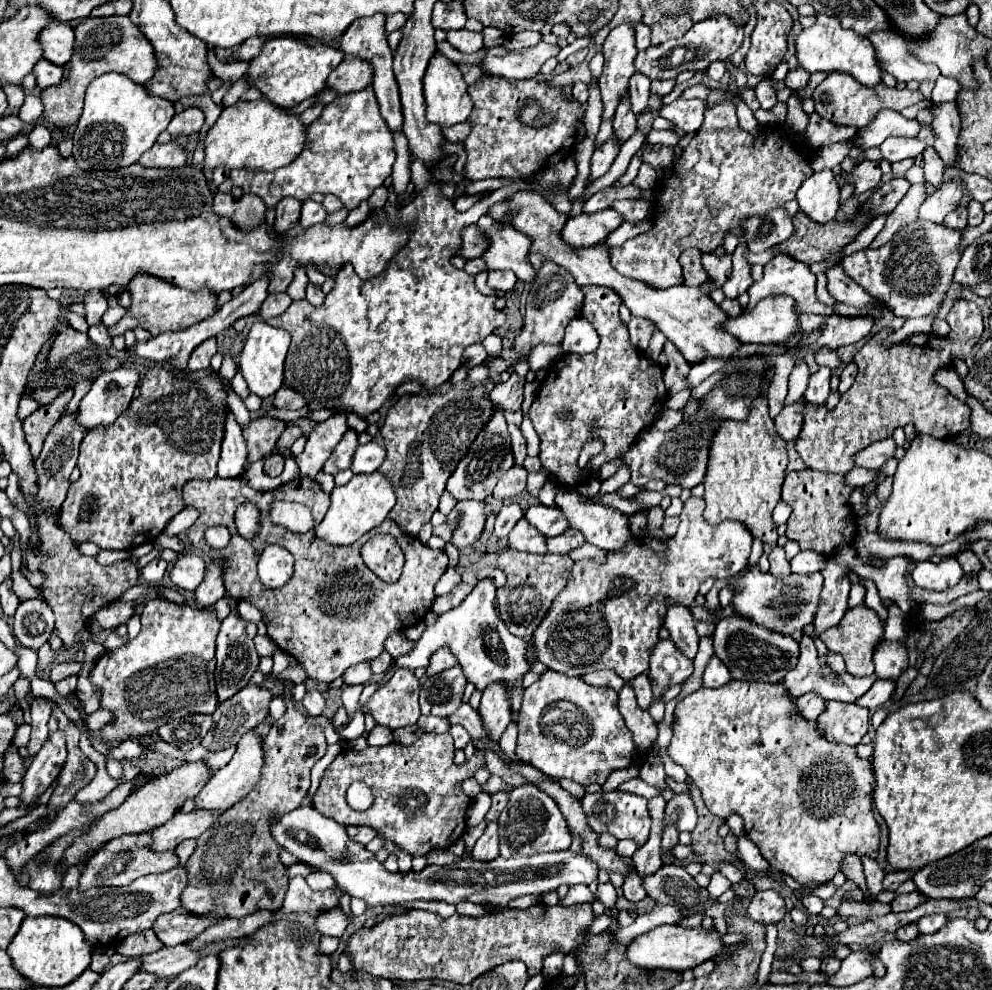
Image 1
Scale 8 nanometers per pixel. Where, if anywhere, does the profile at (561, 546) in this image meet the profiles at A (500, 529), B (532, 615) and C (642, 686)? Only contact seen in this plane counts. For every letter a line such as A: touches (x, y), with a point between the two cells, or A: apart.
A: apart
B: touches (558, 553)
C: apart

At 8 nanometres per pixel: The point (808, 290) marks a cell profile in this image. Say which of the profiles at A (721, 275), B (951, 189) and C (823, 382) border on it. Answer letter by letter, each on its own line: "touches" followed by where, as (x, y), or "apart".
A: apart
B: apart
C: apart

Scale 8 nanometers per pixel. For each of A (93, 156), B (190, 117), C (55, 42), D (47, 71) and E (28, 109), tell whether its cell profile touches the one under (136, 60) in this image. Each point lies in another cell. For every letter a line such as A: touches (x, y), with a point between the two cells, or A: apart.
A: touches (98, 77)
B: apart
C: touches (73, 49)
D: touches (54, 85)
E: touches (42, 103)

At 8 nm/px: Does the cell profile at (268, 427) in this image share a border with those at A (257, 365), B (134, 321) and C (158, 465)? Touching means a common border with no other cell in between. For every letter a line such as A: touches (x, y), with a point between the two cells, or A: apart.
A: apart
B: apart
C: apart

